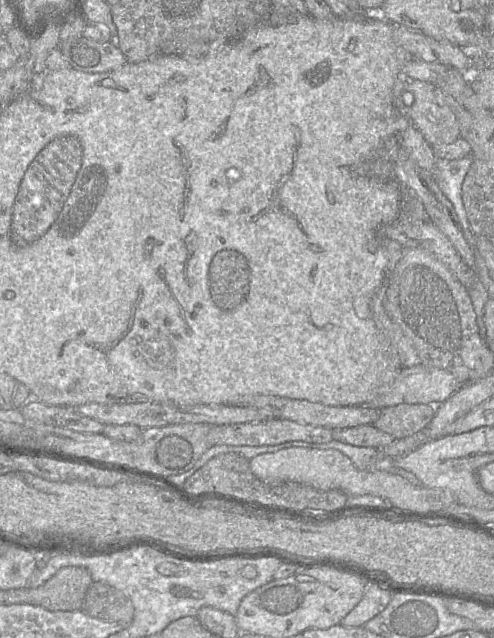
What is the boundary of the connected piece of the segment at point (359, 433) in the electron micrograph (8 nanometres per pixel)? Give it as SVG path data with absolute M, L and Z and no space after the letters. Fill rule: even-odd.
M373 424L350 428L332 429L333 439L357 447L381 449L394 442L396 438L378 429Z

